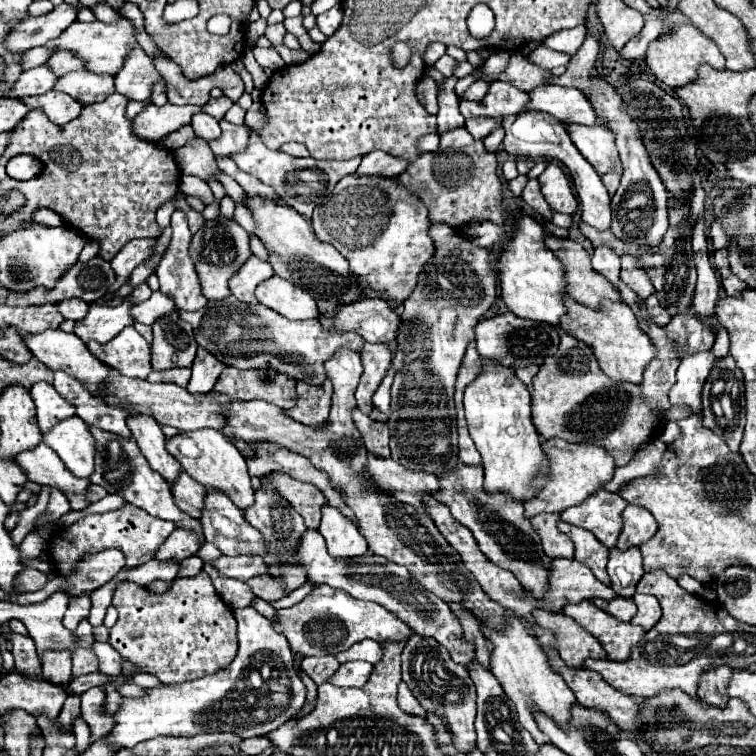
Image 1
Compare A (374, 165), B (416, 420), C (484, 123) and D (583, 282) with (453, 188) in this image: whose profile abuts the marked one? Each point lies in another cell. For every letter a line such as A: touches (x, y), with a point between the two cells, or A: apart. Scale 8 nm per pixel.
A: touches (402, 170)
B: touches (447, 224)
C: touches (471, 134)
D: apart

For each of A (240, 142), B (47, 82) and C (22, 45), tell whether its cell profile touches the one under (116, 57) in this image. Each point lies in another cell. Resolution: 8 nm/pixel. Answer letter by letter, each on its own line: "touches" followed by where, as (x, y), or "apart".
A: apart
B: apart
C: touches (61, 33)

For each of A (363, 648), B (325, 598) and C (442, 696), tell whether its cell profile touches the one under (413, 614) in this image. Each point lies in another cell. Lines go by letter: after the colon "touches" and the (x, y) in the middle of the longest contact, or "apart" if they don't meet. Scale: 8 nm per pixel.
A: apart
B: touches (370, 601)
C: touches (443, 648)

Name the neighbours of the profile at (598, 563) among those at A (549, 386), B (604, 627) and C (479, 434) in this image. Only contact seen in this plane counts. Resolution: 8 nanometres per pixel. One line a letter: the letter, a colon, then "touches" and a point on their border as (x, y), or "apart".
A: apart
B: apart
C: apart

